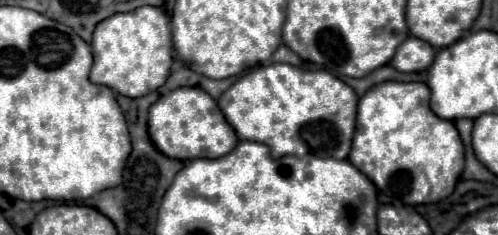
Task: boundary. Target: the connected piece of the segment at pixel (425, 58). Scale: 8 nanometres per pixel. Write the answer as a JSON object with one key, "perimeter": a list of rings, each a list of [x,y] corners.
{"perimeter":[[[410,36],[404,44],[400,44],[390,64],[400,72],[420,72],[432,64],[434,54],[436,50],[428,42]]]}

